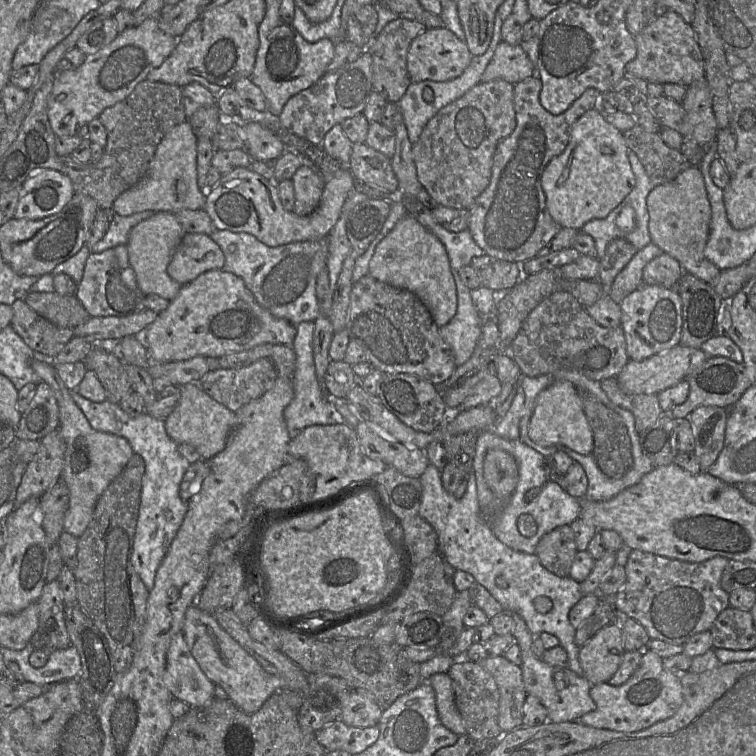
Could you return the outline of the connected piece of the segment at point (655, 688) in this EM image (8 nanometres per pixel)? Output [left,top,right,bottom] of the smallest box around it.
[575,649,683,732]

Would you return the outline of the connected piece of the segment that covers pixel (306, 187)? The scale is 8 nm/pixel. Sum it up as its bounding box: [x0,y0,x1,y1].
[292,164,324,216]

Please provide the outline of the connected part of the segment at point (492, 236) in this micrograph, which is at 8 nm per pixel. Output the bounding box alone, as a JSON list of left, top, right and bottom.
[467,75,602,265]

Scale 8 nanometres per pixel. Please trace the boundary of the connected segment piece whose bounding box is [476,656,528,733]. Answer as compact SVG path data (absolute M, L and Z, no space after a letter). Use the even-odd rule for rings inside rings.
M504 656L476 662L493 676L498 686L498 724L501 731L506 733L523 726L523 704L528 694L524 687L521 667Z

